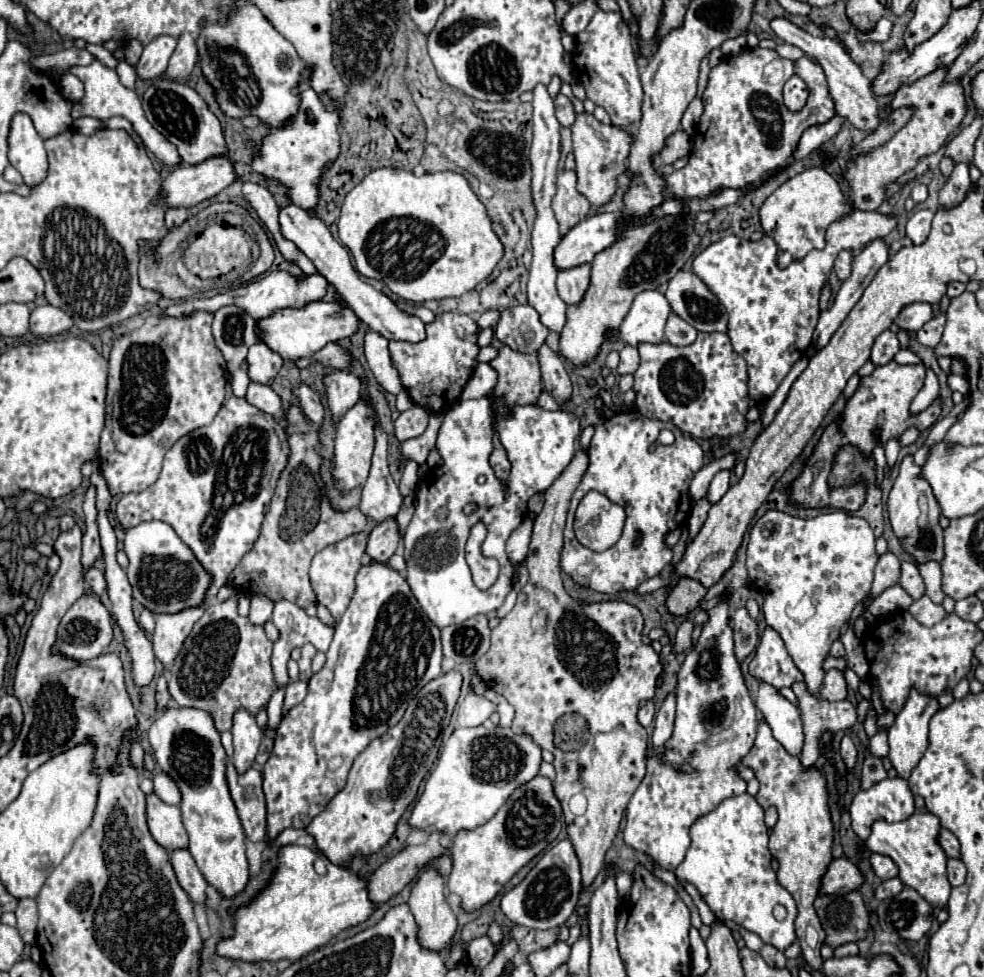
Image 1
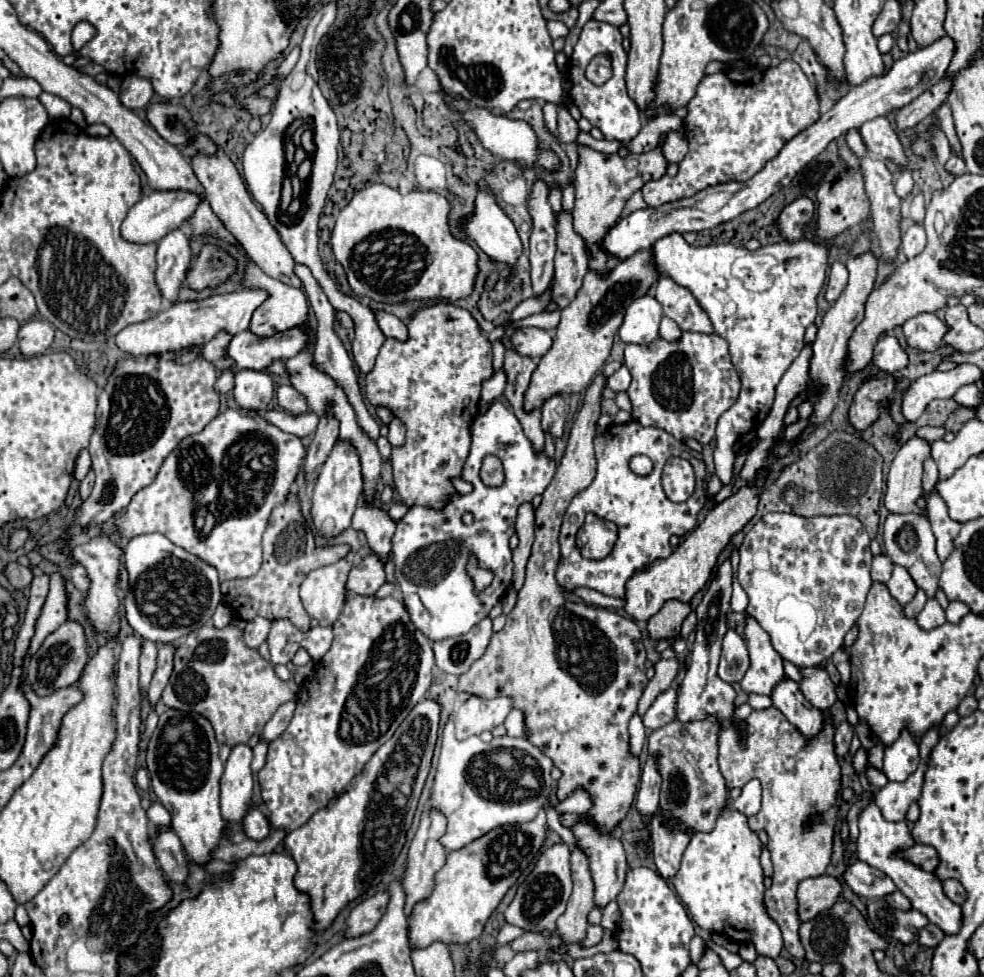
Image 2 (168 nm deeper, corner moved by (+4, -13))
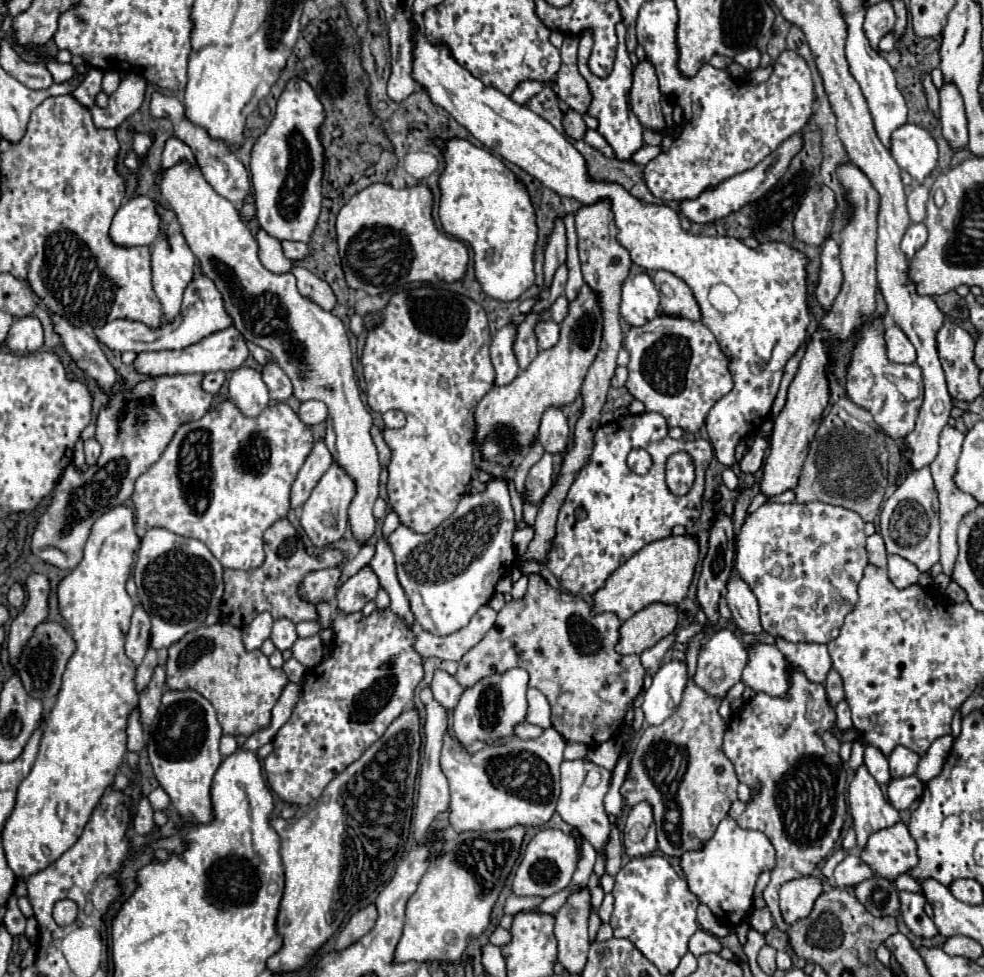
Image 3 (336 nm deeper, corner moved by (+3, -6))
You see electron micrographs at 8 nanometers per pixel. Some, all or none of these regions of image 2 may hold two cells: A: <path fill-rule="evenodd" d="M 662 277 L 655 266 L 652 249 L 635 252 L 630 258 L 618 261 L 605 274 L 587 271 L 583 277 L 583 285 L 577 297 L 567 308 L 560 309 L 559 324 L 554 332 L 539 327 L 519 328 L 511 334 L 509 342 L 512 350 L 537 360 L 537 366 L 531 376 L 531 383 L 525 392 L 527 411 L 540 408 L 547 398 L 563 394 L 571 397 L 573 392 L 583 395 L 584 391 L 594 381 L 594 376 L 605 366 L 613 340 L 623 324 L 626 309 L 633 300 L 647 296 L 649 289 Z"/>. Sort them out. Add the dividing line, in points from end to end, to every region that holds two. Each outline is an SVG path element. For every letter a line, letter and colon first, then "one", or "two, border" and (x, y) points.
A: two, border (552, 333), (551, 345), (537, 360)

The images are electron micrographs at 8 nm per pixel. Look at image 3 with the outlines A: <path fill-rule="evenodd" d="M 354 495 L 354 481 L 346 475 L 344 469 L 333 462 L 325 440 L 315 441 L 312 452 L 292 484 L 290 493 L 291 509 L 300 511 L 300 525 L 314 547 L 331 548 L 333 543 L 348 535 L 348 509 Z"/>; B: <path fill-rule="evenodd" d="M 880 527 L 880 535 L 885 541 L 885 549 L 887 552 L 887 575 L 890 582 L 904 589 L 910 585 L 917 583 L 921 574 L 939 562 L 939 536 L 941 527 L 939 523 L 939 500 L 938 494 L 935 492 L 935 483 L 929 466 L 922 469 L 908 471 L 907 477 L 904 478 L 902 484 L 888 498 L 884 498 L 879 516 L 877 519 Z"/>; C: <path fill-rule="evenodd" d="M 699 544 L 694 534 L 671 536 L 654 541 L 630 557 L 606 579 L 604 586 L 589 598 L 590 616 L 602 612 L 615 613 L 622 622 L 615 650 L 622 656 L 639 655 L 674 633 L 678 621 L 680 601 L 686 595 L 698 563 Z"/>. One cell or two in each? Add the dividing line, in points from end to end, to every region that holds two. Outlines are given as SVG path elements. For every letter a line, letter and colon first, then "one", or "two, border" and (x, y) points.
A: two, border (332, 461), (311, 490), (309, 497), (299, 508), (300, 510)
B: two, border (887, 554), (894, 553), (903, 556), (921, 573)
C: two, border (679, 607), (662, 602), (651, 602), (622, 622)

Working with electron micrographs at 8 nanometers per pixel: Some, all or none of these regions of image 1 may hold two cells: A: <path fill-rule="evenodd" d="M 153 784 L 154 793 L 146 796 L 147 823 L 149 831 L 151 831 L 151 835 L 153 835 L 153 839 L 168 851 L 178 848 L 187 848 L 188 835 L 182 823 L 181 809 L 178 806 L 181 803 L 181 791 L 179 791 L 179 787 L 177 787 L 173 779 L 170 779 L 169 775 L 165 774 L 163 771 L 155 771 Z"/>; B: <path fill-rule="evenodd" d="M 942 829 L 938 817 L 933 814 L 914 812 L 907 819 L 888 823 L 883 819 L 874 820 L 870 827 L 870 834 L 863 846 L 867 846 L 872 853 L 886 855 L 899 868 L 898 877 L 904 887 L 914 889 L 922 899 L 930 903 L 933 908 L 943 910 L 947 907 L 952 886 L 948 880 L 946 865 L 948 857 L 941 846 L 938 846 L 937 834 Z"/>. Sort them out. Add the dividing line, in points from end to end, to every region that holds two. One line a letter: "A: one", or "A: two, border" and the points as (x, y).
A: two, border (153, 794), (156, 794), (164, 802), (177, 806)
B: one

